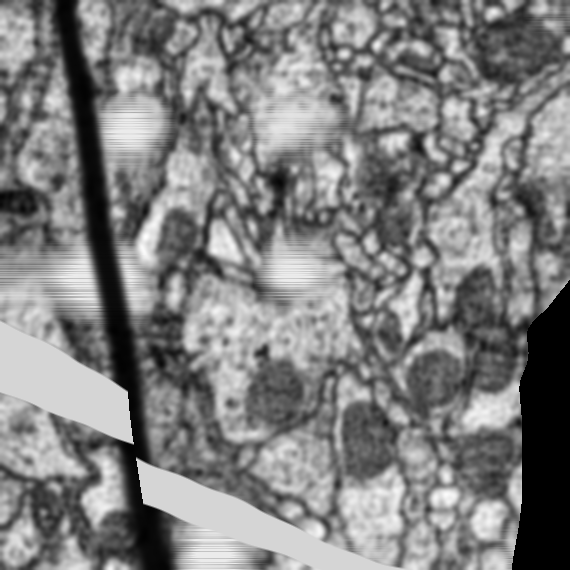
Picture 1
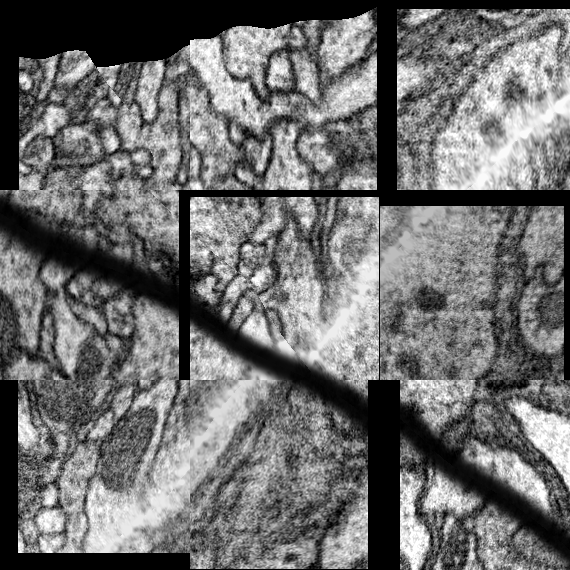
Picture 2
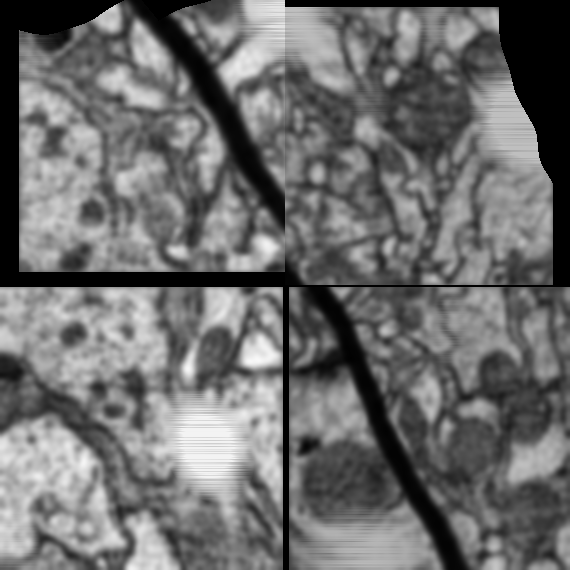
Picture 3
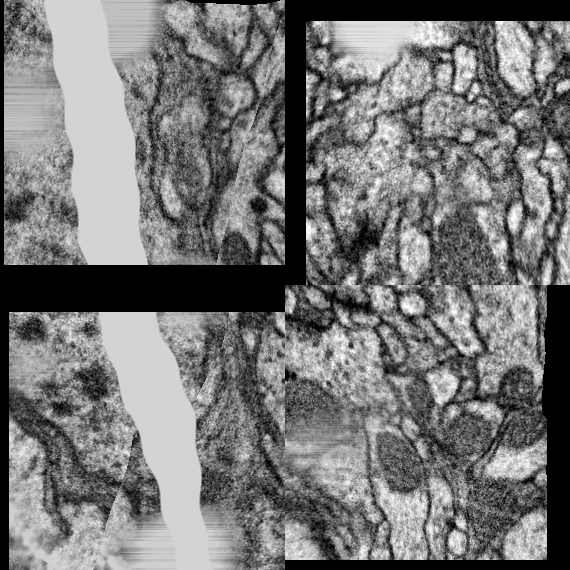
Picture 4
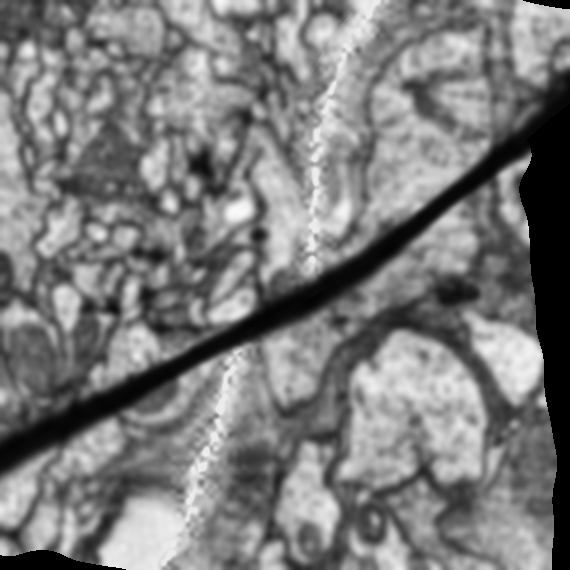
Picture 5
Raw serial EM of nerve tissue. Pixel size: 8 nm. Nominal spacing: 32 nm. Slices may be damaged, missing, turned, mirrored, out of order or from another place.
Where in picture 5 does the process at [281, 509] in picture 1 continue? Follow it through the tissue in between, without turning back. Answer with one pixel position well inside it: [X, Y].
[75, 492]

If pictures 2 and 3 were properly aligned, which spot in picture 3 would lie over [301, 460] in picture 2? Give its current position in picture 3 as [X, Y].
[197, 499]

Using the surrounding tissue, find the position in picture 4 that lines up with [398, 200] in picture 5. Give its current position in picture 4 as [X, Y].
[58, 184]

